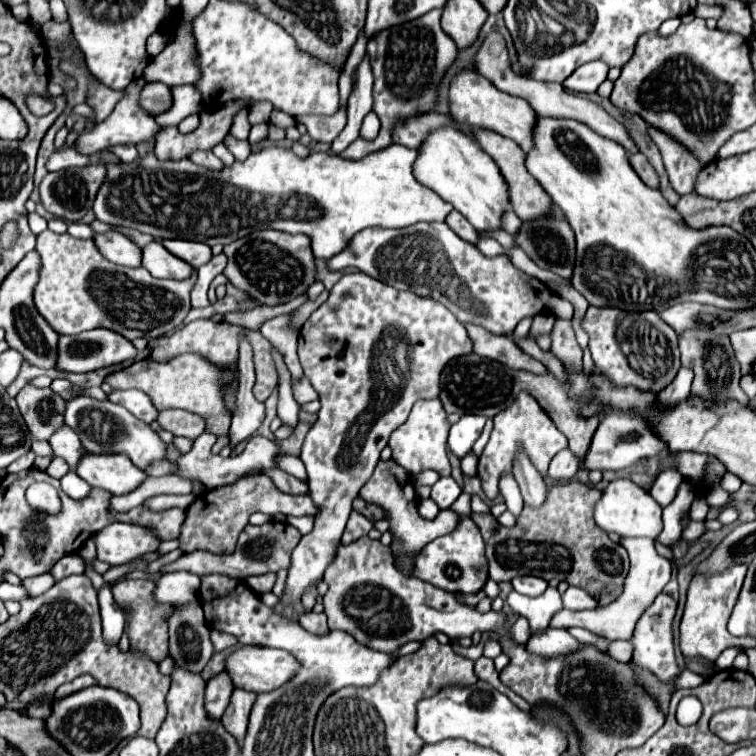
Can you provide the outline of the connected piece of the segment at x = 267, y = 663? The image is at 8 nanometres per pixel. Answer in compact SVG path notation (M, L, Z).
M243 647L225 661L233 685L253 693L279 689L297 675L299 667L301 663L291 653L269 647Z

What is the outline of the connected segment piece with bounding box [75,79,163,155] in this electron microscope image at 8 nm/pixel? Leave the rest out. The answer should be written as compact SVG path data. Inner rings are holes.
M135 79L125 89L125 97L117 103L117 107L113 109L113 113L109 115L109 119L105 119L103 123L97 123L93 127L93 131L79 135L79 139L75 141L75 145L77 145L77 149L81 153L95 155L101 149L109 149L109 147L115 147L115 145L137 145L137 143L147 143L147 141L155 141L157 139L157 135L161 133L163 127L157 125L155 119L149 117L145 111L141 111L139 103L137 103L137 97L139 97L139 91L141 91L143 85L145 85L145 79Z

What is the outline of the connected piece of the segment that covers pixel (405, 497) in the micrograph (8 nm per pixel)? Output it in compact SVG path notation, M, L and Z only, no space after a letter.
M381 459L377 463L375 473L365 483L365 487L359 491L359 497L367 503L379 505L385 511L385 521L389 523L389 531L393 535L391 551L393 551L393 557L395 557L395 567L403 575L409 575L409 577L413 577L415 557L423 551L423 547L429 545L433 539L453 531L453 527L457 525L457 519L459 519L457 513L439 513L433 521L423 519L417 513L417 495L415 495L413 483L411 483L411 475L405 467L395 463L395 459L387 459L387 461Z

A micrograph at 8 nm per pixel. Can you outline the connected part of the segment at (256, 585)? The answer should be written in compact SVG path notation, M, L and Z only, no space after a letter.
M275 573L247 577L245 583L247 583L253 591L271 591L271 587L273 587L273 583L275 583Z

